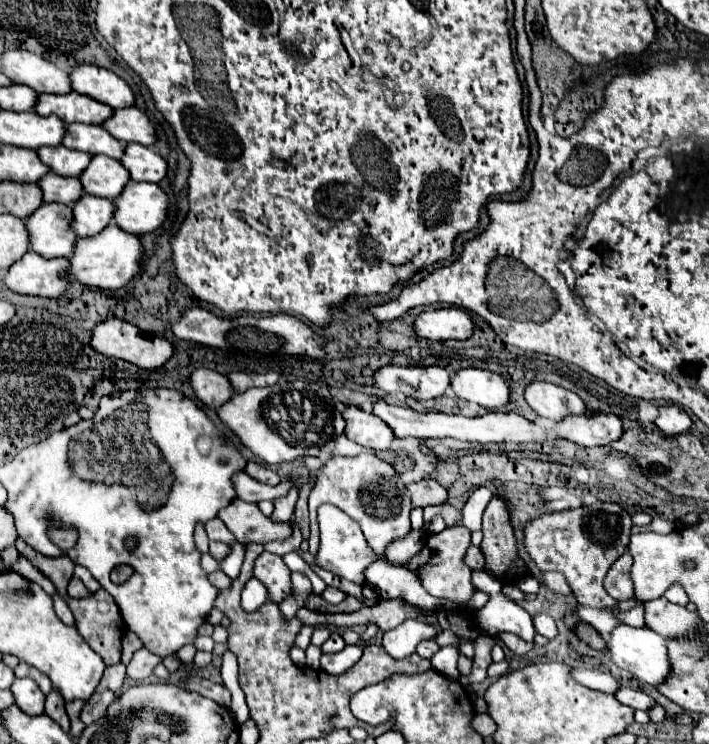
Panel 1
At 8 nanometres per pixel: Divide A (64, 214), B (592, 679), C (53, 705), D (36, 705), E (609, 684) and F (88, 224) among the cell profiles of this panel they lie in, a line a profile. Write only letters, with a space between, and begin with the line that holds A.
A
B E
C
D
F

